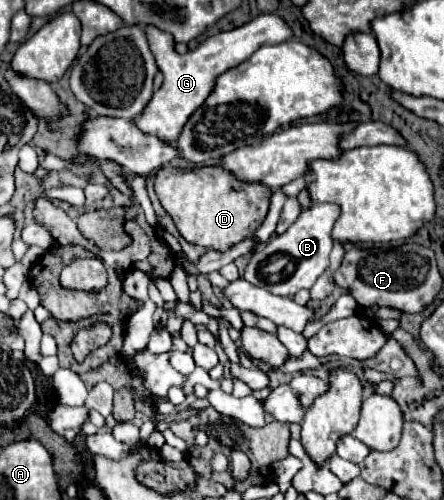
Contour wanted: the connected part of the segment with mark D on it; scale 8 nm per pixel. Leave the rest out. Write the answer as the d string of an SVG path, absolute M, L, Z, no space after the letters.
M159 169L155 175L155 193L187 243L215 251L227 251L231 245L253 235L269 211L267 187L259 183L247 183L245 189L219 187L213 179L207 181L197 171Z

